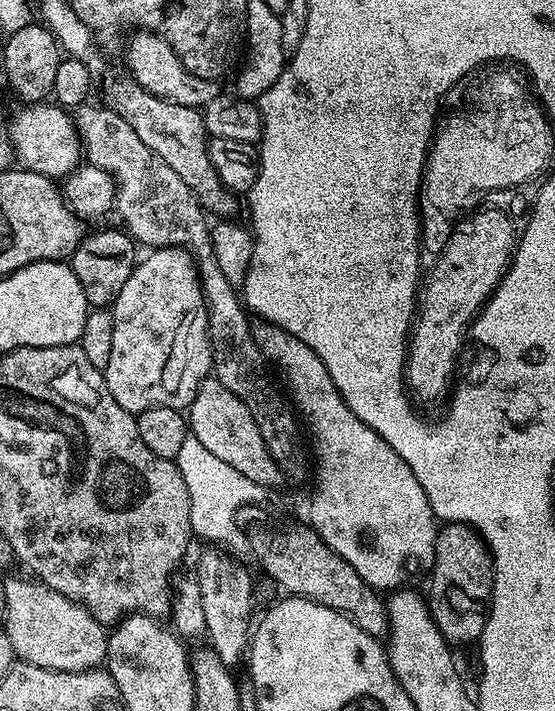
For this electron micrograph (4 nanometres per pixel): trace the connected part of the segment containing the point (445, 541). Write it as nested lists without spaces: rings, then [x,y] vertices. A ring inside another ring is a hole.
[[[444,524],[436,534],[434,562],[430,569],[431,576],[432,581],[428,584],[426,599],[432,620],[438,626],[438,630],[449,645],[475,645],[484,632],[492,603],[492,553],[488,551],[488,546],[484,543],[480,533],[474,528],[469,528],[467,524]]]

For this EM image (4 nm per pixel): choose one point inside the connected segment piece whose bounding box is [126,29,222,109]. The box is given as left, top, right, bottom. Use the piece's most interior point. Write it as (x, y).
(152, 63)

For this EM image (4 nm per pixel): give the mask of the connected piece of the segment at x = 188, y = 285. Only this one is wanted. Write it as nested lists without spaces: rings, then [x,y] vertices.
[[[158,248],[149,251],[147,255],[145,260],[143,257],[133,268],[130,278],[126,278],[126,286],[122,286],[118,298],[110,306],[114,318],[114,342],[110,346],[110,362],[106,362],[106,366],[102,370],[106,386],[110,390],[110,394],[114,394],[114,402],[118,402],[118,406],[122,406],[122,410],[133,414],[145,412],[154,406],[187,409],[188,405],[192,403],[198,386],[203,380],[209,379],[212,372],[212,347],[208,337],[208,306],[204,303],[204,291],[200,288],[198,269],[191,251],[182,248]]]

